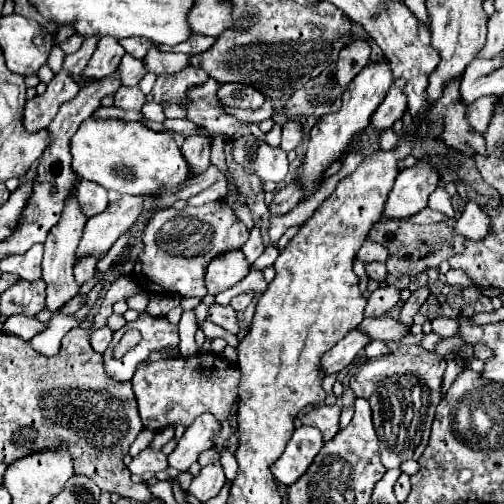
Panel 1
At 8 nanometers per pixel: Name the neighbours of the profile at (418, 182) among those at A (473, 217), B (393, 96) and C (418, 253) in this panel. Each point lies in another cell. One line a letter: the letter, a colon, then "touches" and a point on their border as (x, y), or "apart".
A: apart
B: apart
C: touches (394, 218)

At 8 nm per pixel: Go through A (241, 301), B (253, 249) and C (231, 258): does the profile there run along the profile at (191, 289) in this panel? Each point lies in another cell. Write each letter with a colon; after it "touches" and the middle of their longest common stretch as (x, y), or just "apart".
A: apart
B: touches (245, 240)
C: touches (209, 262)

